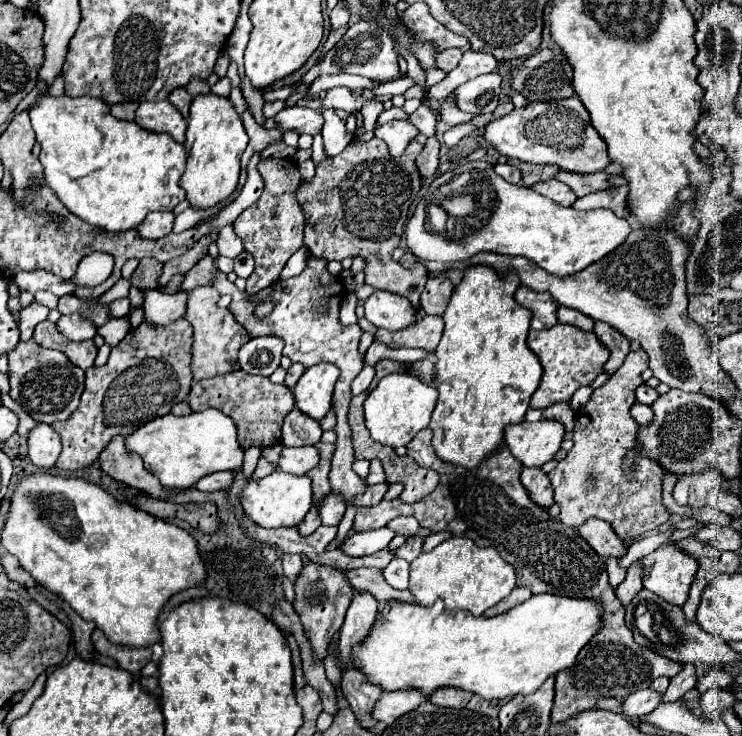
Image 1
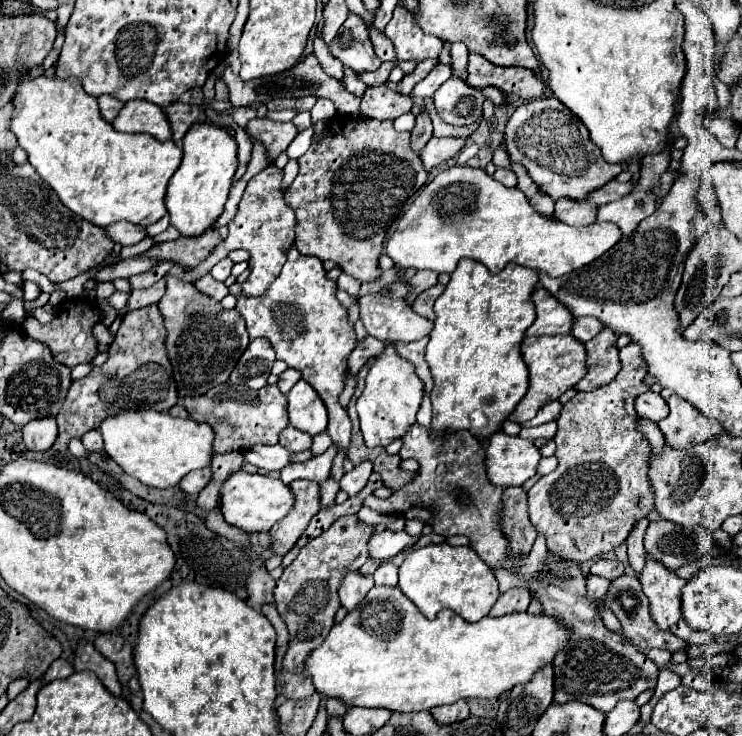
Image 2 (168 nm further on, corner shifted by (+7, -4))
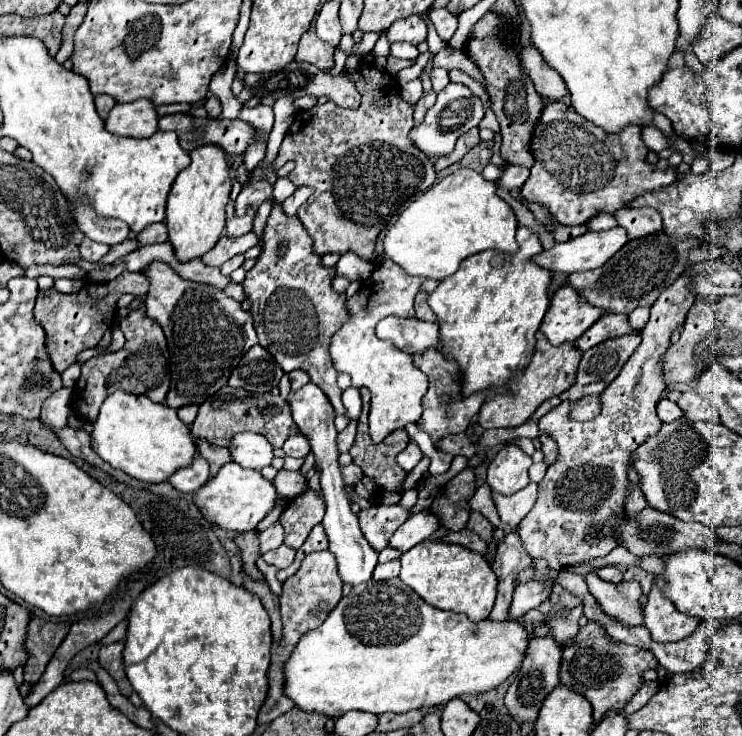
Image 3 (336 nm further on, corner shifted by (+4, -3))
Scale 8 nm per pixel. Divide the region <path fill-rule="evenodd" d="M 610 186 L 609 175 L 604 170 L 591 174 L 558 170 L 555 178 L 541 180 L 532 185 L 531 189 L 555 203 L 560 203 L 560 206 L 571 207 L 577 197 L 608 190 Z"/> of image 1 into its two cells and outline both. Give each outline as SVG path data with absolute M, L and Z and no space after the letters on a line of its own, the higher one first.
M558 170L555 178L572 189L577 197L600 190L608 190L611 186L609 184L609 175L604 170L591 174L575 174L575 172Z
M556 178L541 180L532 185L531 189L539 195L548 197L555 203L560 203L560 206L563 207L571 207L577 198L576 193L572 189L561 181L557 181Z

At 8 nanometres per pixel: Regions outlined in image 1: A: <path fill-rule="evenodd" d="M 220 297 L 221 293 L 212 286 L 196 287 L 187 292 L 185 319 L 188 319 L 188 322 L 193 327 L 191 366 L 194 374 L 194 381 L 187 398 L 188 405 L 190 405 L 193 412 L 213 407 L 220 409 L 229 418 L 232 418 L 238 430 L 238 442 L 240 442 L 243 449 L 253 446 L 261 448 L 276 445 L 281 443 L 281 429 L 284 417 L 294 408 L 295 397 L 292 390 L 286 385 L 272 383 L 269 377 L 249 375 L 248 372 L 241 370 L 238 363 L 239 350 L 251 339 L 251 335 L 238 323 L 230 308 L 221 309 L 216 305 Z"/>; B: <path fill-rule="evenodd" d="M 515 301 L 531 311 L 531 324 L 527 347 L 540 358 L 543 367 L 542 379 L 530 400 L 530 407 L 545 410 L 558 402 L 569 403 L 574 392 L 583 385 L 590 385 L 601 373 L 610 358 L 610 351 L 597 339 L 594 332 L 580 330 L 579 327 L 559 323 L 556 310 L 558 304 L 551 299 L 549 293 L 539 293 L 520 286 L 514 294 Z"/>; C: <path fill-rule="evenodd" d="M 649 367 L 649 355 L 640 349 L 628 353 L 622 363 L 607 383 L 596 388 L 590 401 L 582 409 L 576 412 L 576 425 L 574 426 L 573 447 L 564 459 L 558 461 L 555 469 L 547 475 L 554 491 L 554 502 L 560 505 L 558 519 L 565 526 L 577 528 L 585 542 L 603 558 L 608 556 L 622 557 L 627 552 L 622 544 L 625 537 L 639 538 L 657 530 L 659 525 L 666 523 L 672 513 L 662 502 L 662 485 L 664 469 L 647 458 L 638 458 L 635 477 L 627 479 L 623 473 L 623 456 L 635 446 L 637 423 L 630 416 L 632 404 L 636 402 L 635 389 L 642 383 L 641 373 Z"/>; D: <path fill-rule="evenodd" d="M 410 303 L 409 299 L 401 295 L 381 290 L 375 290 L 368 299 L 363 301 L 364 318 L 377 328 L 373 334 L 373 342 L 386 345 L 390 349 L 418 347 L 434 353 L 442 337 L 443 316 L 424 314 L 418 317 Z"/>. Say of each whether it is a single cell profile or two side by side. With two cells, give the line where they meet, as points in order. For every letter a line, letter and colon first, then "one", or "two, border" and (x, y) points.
A: two, border (240, 370), (232, 370), (224, 374), (194, 380)
B: two, border (558, 323), (556, 322), (547, 328), (531, 330)
C: two, border (576, 527), (588, 518), (601, 518), (622, 539)
D: two, border (418, 317), (411, 325), (402, 329), (388, 330), (383, 327), (377, 328)

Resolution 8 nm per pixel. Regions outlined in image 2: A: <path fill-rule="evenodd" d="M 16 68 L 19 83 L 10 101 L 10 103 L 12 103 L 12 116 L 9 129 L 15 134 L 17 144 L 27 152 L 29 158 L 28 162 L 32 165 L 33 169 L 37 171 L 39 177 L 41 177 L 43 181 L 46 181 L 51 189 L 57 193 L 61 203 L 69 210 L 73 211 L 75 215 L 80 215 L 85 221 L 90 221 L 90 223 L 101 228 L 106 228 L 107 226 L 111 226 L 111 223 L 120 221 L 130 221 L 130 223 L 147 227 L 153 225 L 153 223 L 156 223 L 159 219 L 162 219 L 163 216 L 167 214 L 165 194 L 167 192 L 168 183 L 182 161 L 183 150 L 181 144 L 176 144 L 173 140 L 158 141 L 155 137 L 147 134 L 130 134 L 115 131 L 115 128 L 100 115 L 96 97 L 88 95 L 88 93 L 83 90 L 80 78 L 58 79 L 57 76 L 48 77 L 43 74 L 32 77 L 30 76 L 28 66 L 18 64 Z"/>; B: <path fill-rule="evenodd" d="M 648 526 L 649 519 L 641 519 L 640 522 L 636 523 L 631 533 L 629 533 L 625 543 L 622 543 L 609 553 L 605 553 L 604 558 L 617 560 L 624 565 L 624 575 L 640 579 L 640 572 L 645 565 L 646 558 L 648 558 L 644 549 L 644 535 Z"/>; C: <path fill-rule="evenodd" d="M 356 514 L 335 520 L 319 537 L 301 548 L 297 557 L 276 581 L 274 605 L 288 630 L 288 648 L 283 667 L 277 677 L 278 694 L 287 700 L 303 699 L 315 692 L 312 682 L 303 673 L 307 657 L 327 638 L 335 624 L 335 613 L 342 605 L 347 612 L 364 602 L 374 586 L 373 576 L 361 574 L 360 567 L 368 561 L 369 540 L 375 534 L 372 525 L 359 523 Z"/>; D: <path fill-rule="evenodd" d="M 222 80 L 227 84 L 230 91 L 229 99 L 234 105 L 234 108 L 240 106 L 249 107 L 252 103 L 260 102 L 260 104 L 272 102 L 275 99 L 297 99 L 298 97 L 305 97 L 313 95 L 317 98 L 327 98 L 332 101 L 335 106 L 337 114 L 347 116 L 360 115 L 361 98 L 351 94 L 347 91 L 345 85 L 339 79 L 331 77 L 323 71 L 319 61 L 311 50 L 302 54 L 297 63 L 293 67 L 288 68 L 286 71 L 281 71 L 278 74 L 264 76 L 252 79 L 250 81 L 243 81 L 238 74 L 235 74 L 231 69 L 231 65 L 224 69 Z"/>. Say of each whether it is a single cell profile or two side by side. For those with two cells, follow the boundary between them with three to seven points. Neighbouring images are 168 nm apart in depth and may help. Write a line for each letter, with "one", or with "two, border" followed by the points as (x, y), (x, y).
A: one
B: two, border (625, 542), (627, 560), (630, 566), (639, 572)
C: two, border (359, 570), (350, 569), (340, 579), (337, 596), (341, 604)
D: one

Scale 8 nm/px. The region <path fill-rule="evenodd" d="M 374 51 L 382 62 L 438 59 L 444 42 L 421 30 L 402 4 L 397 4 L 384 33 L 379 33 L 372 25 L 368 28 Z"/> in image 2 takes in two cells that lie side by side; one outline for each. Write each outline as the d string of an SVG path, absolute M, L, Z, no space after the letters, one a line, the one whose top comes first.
M397 4L384 34L395 46L397 58L401 61L415 60L420 63L424 59L438 59L444 42L421 30L414 22L414 14L410 14L402 4Z
M372 25L368 28L368 31L374 51L376 51L376 55L378 55L379 59L381 59L382 62L397 61L398 58L393 42L386 37L384 33L379 33Z

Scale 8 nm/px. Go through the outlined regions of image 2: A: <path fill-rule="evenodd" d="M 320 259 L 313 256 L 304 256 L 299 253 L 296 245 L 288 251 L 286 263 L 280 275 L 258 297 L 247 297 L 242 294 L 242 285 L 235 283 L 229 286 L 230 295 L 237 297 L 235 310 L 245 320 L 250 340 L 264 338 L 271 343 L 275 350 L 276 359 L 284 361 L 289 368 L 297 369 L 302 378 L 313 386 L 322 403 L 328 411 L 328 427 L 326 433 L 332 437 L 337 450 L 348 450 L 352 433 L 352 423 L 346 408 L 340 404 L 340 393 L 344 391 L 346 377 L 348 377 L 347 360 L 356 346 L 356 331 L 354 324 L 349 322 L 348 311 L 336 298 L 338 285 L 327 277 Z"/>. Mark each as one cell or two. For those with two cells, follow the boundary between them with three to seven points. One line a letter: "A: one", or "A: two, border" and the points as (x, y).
A: one

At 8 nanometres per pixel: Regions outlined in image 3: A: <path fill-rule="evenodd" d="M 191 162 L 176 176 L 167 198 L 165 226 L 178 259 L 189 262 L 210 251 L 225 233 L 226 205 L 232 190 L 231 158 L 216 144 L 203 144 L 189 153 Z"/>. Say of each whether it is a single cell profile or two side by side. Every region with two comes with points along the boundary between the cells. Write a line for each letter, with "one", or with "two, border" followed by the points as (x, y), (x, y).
A: one

